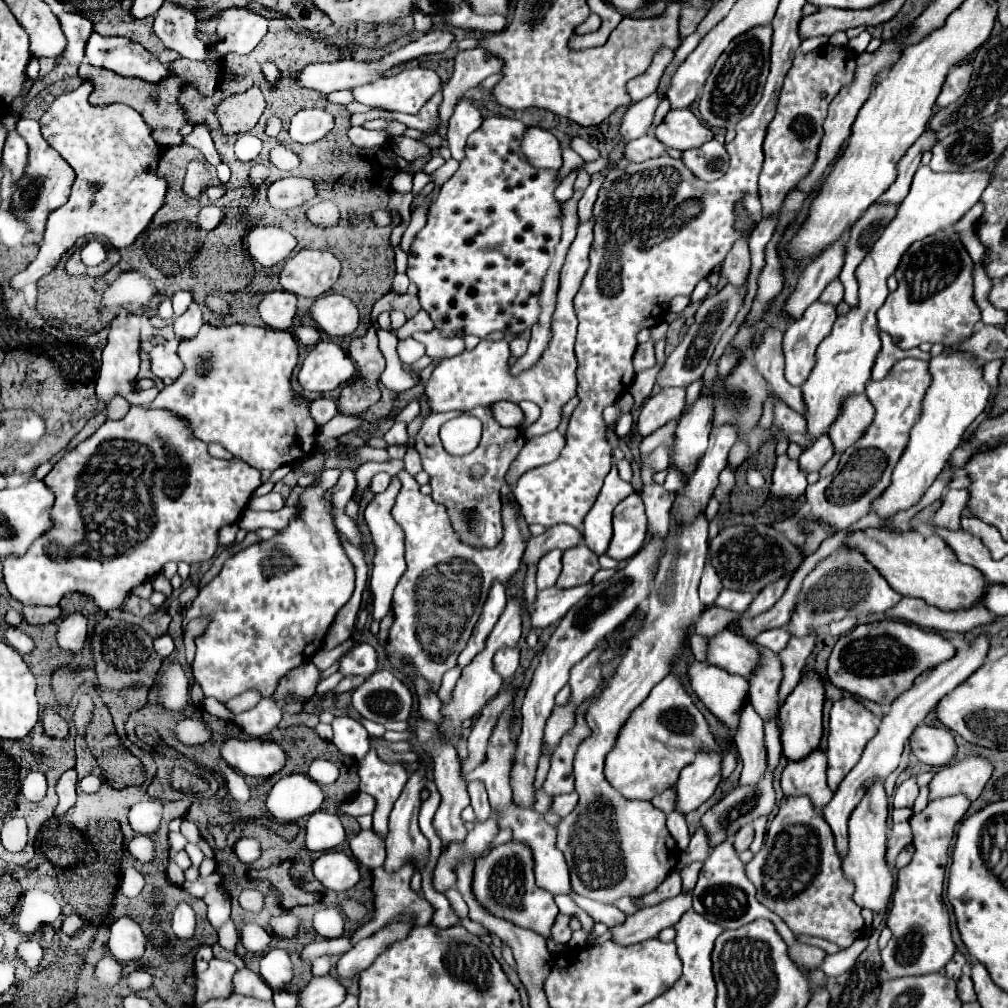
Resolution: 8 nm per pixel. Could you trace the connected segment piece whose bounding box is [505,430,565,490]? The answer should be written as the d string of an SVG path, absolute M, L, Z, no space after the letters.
M553 430L549 434L543 434L543 436L535 436L535 438L525 440L521 452L517 454L515 462L509 466L509 472L505 476L507 484L509 484L509 490L515 488L515 482L527 470L557 460L559 452L563 450L563 446L565 446L565 438L557 430Z

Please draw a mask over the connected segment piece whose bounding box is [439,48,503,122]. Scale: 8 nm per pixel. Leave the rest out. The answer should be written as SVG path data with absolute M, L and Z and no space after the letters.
M473 48L473 50L463 50L455 58L455 72L451 80L443 88L443 104L439 108L441 120L449 120L453 106L457 100L461 100L461 94L469 88L475 88L481 84L487 76L501 72L503 68L503 58L493 56L485 52L483 48Z

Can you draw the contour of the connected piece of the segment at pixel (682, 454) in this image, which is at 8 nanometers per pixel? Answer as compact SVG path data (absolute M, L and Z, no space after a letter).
M699 396L693 408L679 420L675 432L675 450L671 462L687 476L693 474L697 458L707 450L707 438L713 428L713 402Z

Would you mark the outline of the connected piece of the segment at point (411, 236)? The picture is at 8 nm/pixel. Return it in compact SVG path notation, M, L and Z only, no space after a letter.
M429 202L429 204L425 204L425 206L415 209L411 213L410 224L403 234L400 244L404 252L408 253L413 240L416 238L419 231L424 227L427 218L427 210L430 204L431 202Z

